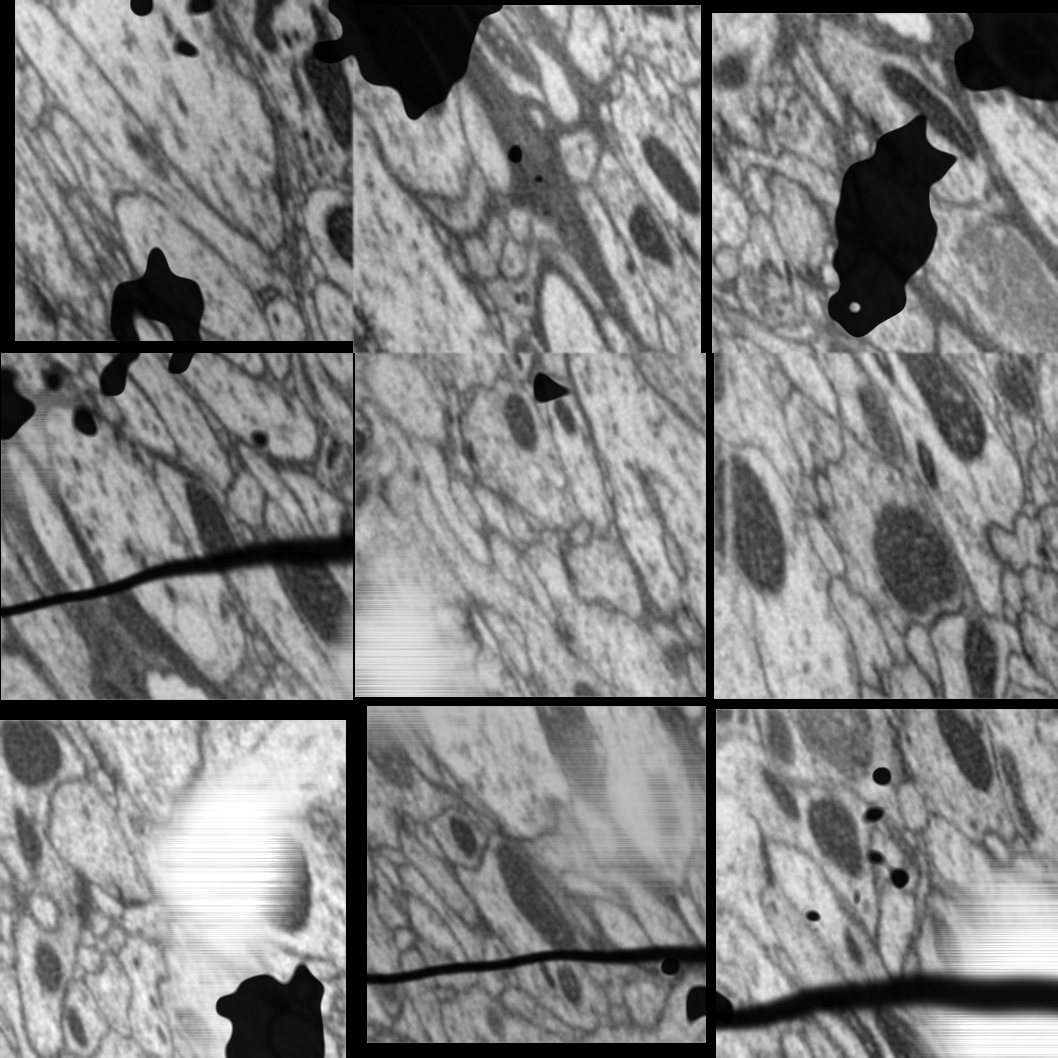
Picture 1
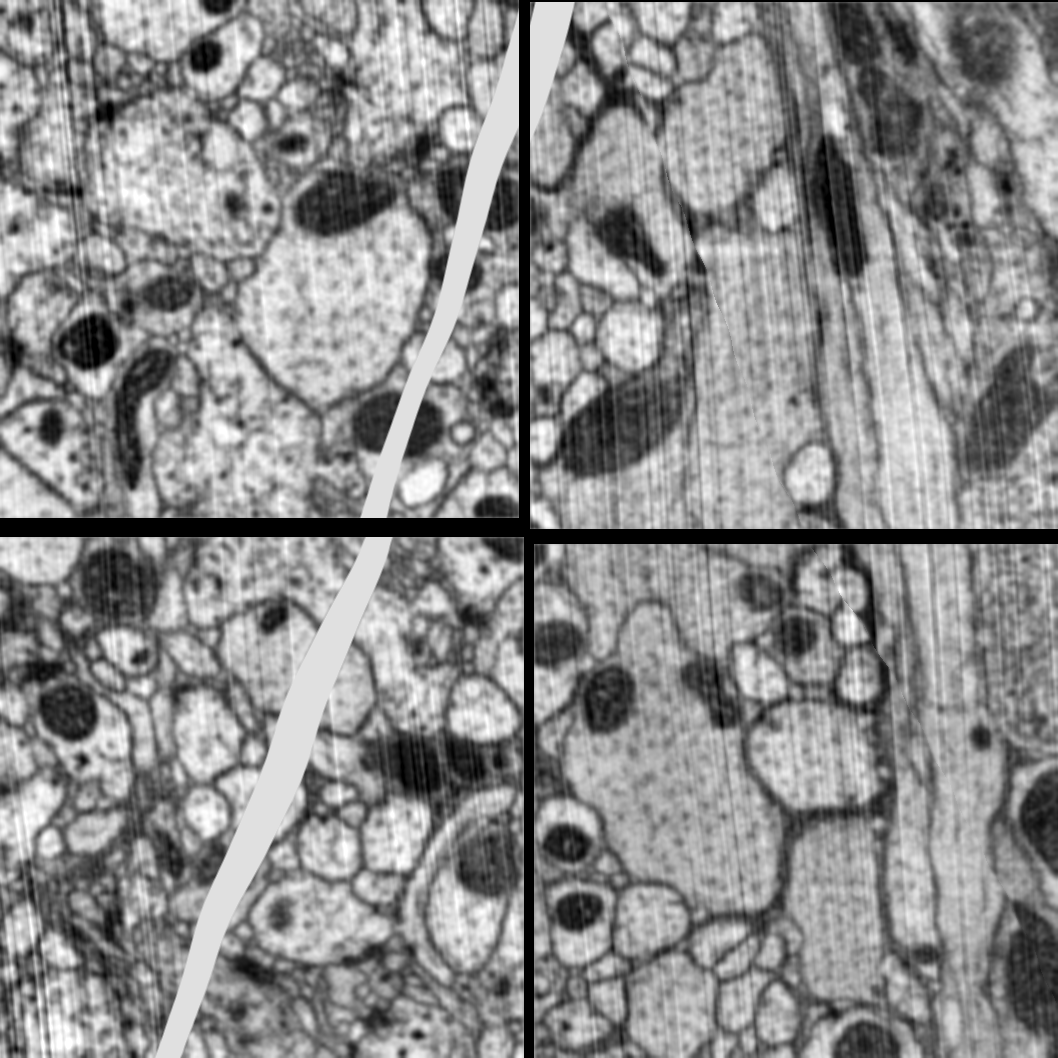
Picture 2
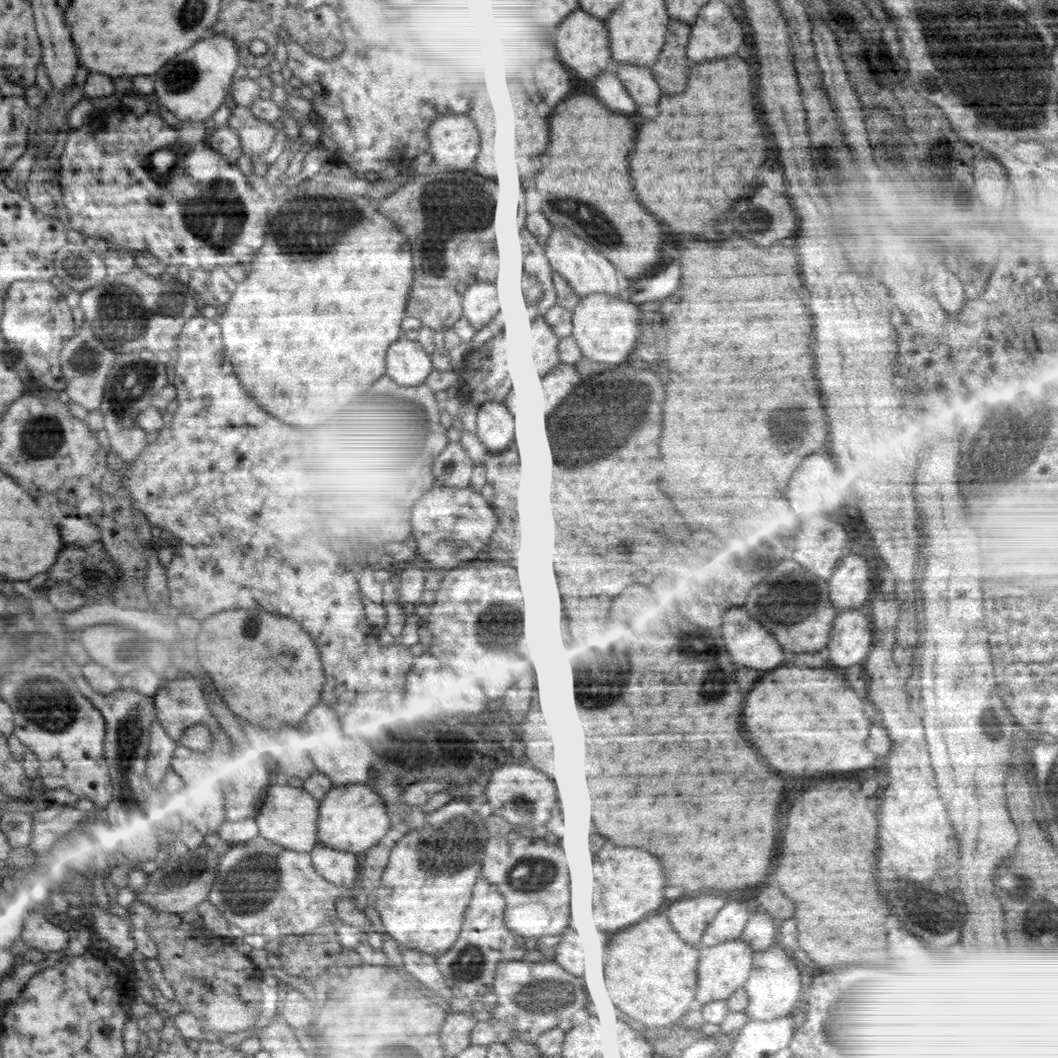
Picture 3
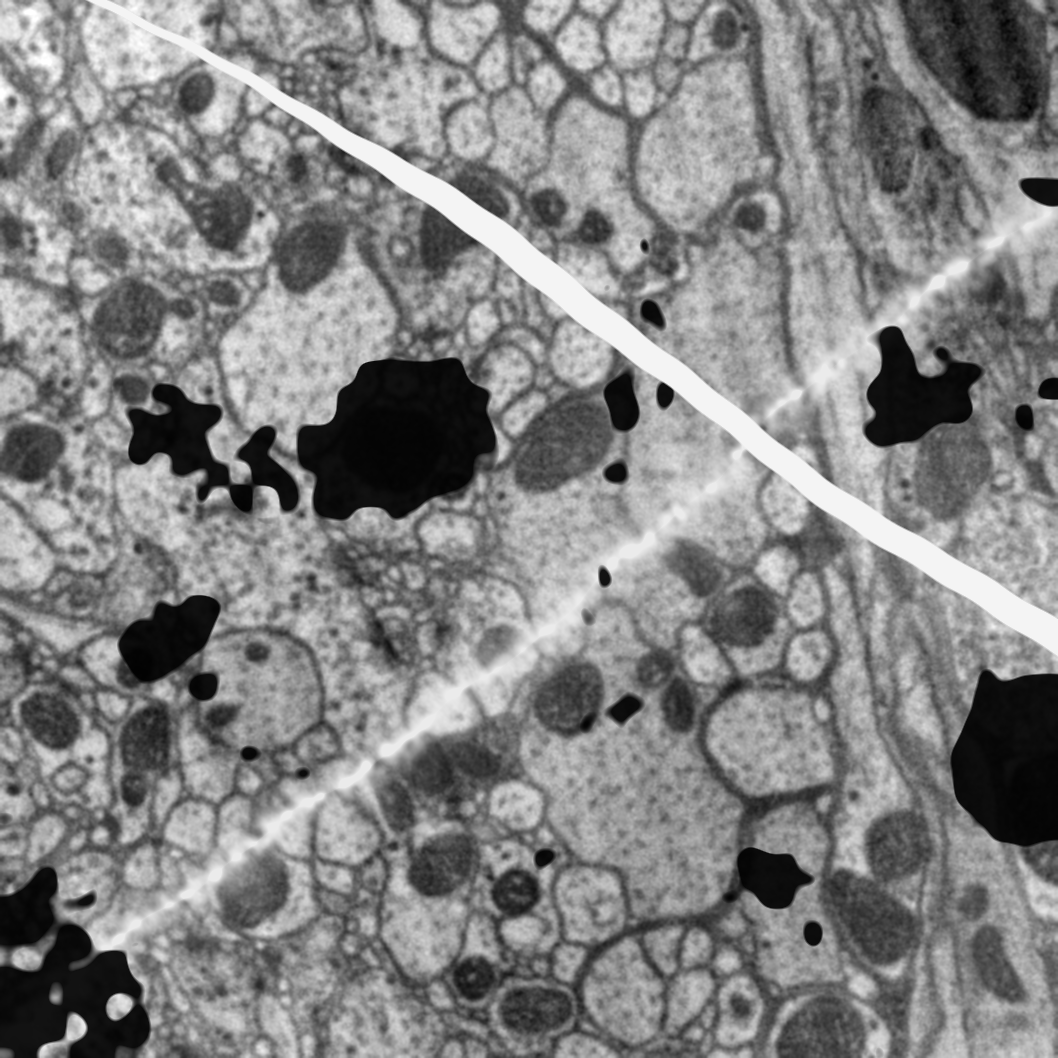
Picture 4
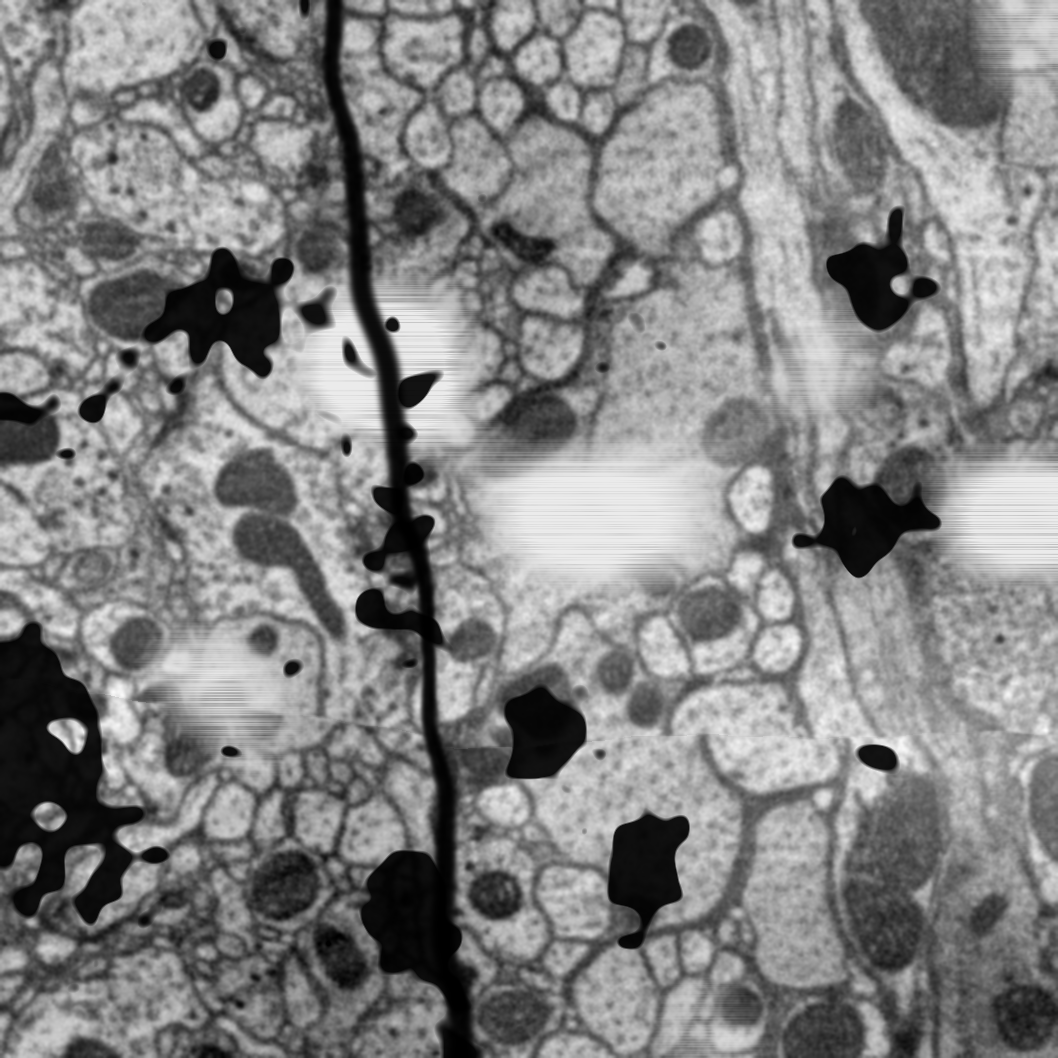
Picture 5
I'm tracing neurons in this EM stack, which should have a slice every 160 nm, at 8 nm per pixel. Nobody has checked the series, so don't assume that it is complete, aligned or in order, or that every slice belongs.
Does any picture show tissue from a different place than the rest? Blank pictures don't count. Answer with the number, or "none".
1

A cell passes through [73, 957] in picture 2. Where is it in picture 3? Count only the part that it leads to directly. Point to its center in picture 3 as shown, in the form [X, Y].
[43, 932]

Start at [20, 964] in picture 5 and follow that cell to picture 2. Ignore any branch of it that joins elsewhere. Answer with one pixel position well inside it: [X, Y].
[20, 929]

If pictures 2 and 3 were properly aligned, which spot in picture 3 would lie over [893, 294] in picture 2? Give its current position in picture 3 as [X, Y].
[904, 299]

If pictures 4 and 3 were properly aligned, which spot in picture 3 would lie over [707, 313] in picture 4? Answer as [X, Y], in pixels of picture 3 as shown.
[714, 320]

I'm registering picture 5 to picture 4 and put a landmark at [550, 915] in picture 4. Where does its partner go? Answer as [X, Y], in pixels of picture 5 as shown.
[547, 912]

